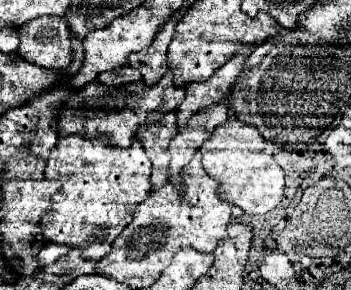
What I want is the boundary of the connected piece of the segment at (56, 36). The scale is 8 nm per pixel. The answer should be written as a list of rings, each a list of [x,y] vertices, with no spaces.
[[[37,17],[19,27],[19,55],[33,65],[67,69],[73,61],[68,25],[63,17]]]

